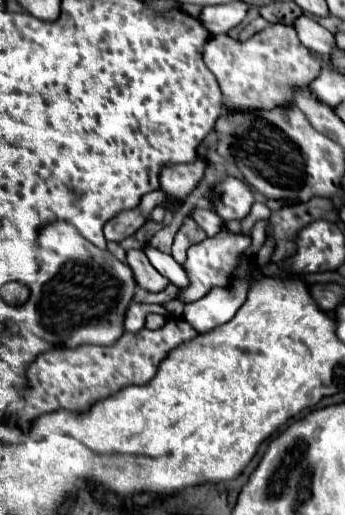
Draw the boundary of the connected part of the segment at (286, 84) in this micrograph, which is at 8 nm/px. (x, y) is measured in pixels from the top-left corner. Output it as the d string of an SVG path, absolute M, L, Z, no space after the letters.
M276 23L262 29L246 43L234 41L228 35L214 35L206 43L204 63L214 73L222 89L222 109L246 111L294 105L296 91L310 87L310 83L320 75L324 55L304 47L294 27Z

